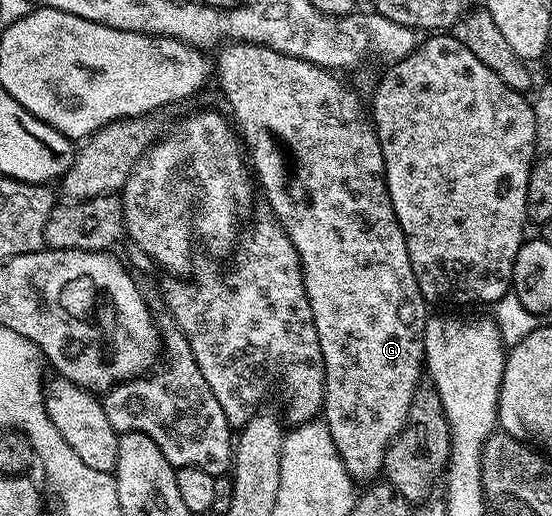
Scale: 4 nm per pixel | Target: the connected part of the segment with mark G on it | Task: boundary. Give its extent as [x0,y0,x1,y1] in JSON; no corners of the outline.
[217,42,428,483]

